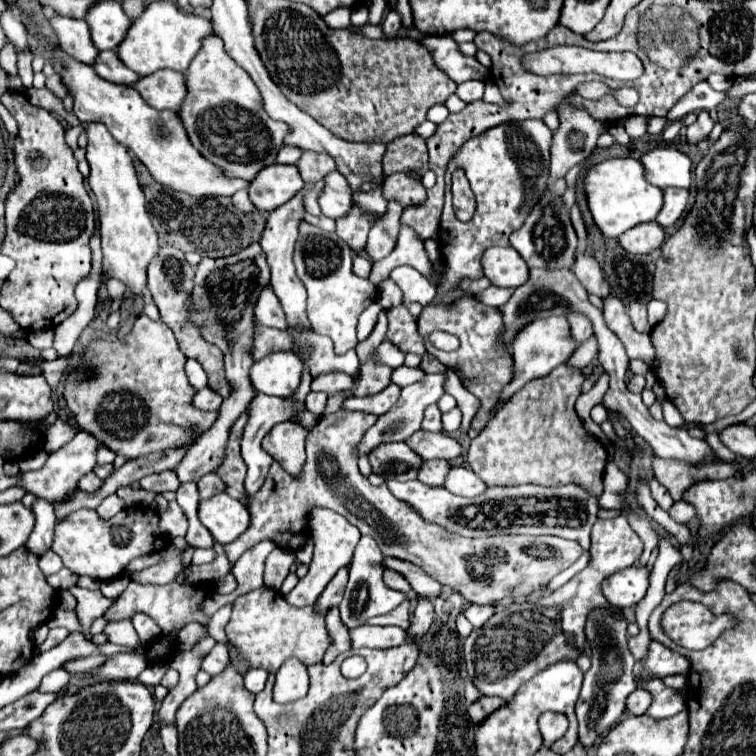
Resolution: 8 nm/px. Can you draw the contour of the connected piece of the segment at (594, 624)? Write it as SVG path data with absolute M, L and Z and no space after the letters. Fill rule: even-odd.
M605 611L591 613L591 619L587 621L587 639L591 643L591 669L585 673L575 713L579 719L579 739L589 749L595 739L603 737L621 719L625 713L625 699L635 691L637 685L631 673L635 659L627 649L625 621L615 621Z

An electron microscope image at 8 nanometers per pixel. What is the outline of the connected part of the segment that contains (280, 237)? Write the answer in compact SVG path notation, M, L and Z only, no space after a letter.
M305 185L303 191L299 191L291 201L287 201L285 205L271 211L271 215L267 219L267 227L263 231L263 239L261 239L261 247L267 253L267 261L269 261L269 267L271 267L271 285L273 285L273 291L283 305L289 327L295 325L295 323L303 323L303 325L309 327L307 313L305 313L305 299L307 299L305 287L303 287L301 279L297 277L295 265L293 265L293 247L295 247L297 237L299 237L299 225L301 225L303 215L305 215L303 197L305 197L307 189L309 189L309 185Z

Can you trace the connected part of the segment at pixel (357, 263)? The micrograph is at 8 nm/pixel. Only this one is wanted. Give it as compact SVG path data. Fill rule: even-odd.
M355 255L353 257L353 271L359 275L359 277L369 277L369 273L371 273L371 267L373 267L373 263L369 261L369 259L365 259L365 257L359 257L359 255Z

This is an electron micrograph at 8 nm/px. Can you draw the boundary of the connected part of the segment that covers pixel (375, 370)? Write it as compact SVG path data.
M381 313L371 337L357 345L357 355L359 355L359 361L361 361L361 369L359 369L357 389L353 391L355 397L375 395L375 393L383 391L385 387L389 387L389 383L391 383L393 369L375 361L375 349L385 341L385 333L387 333L387 315Z

